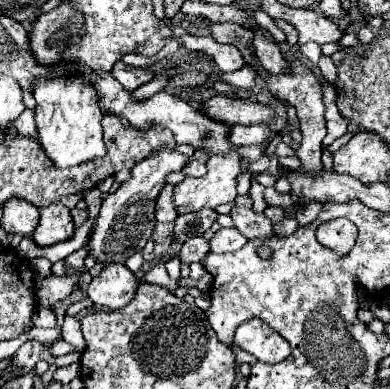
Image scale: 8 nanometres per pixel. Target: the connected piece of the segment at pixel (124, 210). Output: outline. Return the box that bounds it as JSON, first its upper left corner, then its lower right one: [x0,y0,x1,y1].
[85,150,187,266]

